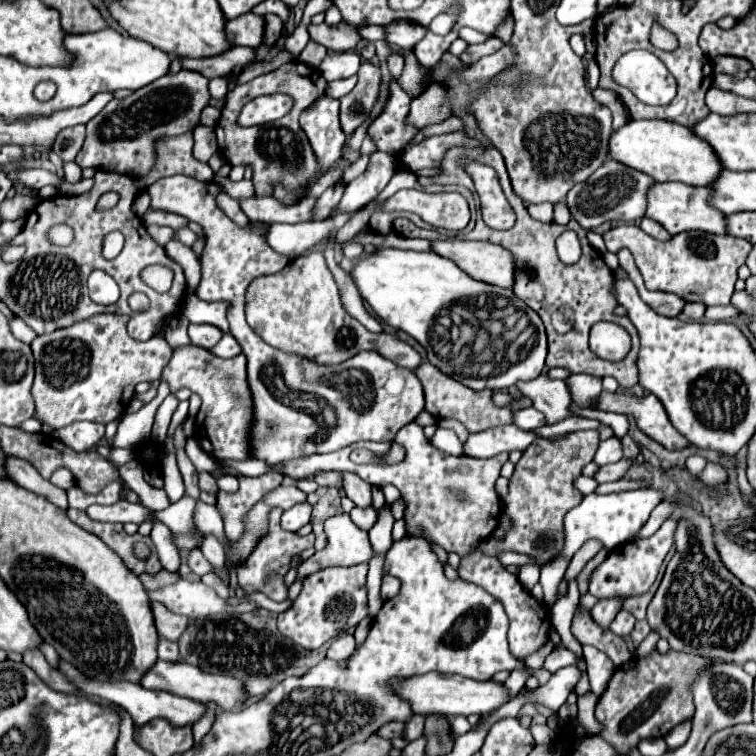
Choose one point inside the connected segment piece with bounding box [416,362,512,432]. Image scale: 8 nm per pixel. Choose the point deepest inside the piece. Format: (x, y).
(445, 398)

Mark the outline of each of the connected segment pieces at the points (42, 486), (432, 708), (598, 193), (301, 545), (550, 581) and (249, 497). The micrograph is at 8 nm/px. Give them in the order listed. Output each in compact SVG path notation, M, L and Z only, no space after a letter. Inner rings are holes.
M4 456L4 470L6 470L6 476L18 484L24 484L24 488L30 488L32 492L38 492L42 496L46 496L48 500L52 500L56 506L60 508L68 508L68 502L66 502L66 490L60 490L56 488L54 484L50 484L48 480L44 480L42 476L38 476L38 470L18 458L18 456Z
M430 672L430 674L422 674L422 676L412 676L408 680L400 680L394 682L394 690L410 700L414 714L444 714L444 716L458 716L458 714L488 714L498 710L500 706L508 704L510 700L518 698L520 694L530 692L530 688L522 688L518 694L510 694L510 690L506 688L506 684L502 682L478 682L478 680L470 680L458 674L442 674L442 672Z
M608 158L586 182L576 184L568 196L568 208L572 212L572 218L582 224L582 228L590 230L596 228L608 220L622 220L622 222L632 222L636 218L642 218L646 214L646 202L648 202L648 192L654 186L654 178L646 176L640 170L634 170L618 160Z
M272 508L268 512L268 532L258 540L258 544L246 556L246 560L242 564L238 564L238 568L236 568L238 570L238 582L240 582L240 586L244 586L246 594L258 590L276 602L286 600L286 594L288 594L288 588L284 586L282 578L290 568L290 558L294 554L300 554L300 552L314 546L314 534L312 536L298 536L298 534L290 534L290 532L282 530L280 528L280 514L282 514L282 508ZM270 572L276 572L276 576L270 582L264 582L266 574L270 574Z
M650 488L604 494L604 496L600 496L600 494L584 496L584 500L576 508L572 508L564 518L564 546L562 546L562 550L554 558L550 558L546 564L540 566L540 584L544 588L544 600L550 604L554 604L558 600L558 594L560 594L558 586L564 578L568 562L582 548L584 542L588 542L592 538L600 540L608 552L618 548L624 542L630 542L644 528L650 512L660 504L660 500L662 500L662 494L658 490L650 490Z
M262 474L256 478L248 478L242 476L240 478L240 488L238 492L230 494L230 492L218 492L216 496L216 508L220 512L220 516L224 518L224 526L226 526L226 536L232 542L238 542L242 532L246 532L246 524L244 518L246 514L274 488L278 488L282 484L282 474Z

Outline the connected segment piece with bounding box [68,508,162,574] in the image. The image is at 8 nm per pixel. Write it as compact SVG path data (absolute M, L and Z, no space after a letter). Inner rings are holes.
M68 508L68 518L70 518L74 524L82 526L84 530L88 530L88 532L96 534L98 538L102 538L102 540L122 558L122 562L124 562L132 572L136 572L136 574L142 574L142 572L154 574L154 572L158 572L158 570L162 568L160 562L158 562L158 556L156 556L156 552L154 552L154 546L152 546L152 542L150 542L148 536L146 536L146 538L140 536L140 534L130 536L130 534L124 532L122 524L108 524L108 522L90 520L84 510ZM136 542L144 542L144 544L150 548L150 556L148 556L146 560L136 558L136 554L134 554L134 544L136 544Z

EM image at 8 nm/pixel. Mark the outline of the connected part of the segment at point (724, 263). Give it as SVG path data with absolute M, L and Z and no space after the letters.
M622 224L604 234L606 248L618 252L628 248L634 254L636 266L642 272L648 290L678 294L686 302L704 302L706 306L728 306L738 280L738 268L746 262L752 244L734 236L710 236L702 232L680 232L668 242L648 236L640 226Z

